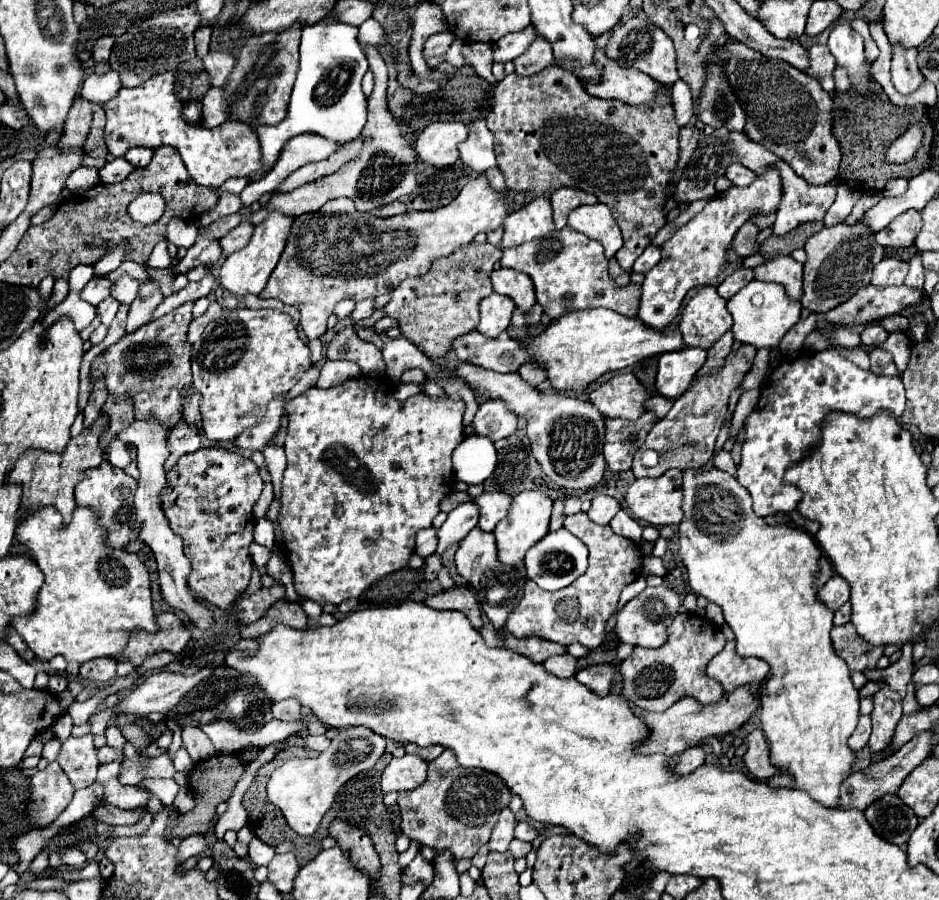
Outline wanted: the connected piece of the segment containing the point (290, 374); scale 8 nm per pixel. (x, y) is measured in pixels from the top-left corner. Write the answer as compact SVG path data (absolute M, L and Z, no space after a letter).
M225 309L219 321L209 323L205 327L201 341L193 345L191 355L193 385L201 393L201 415L205 435L213 441L233 441L235 435L239 435L245 427L259 423L259 419L265 417L267 403L275 395L287 393L309 367L309 347L299 339L289 315L269 309Z

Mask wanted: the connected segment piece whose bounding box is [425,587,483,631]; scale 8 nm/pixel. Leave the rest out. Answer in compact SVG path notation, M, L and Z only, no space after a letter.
M455 587L455 589L449 589L449 591L441 591L437 595L431 595L431 597L427 597L425 605L431 607L431 609L441 609L441 611L443 609L461 611L469 617L471 625L477 631L481 631L481 627L483 627L479 603L477 603L475 595L471 593L471 589L467 589L467 587Z

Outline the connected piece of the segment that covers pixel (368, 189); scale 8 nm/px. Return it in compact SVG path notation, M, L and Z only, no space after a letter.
M373 45L365 47L365 57L369 61L369 69L375 75L375 87L373 93L367 97L367 125L363 129L363 135L367 135L367 147L359 153L359 159L353 159L347 163L347 167L339 169L337 173L329 175L327 179L321 177L315 183L307 183L303 187L297 187L291 193L279 193L271 195L266 207L261 207L257 212L250 213L250 221L258 225L265 219L269 211L285 211L291 217L319 211L323 203L337 199L337 197L351 197L357 201L357 211L371 211L375 207L387 205L397 201L399 197L405 197L415 187L415 149L413 141L407 141L403 137L403 131L397 127L395 119L389 115L387 109L387 65L379 51Z

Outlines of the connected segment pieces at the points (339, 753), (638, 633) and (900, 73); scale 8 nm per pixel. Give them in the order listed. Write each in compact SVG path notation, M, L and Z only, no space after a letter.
M369 727L341 729L339 735L331 741L329 749L319 753L315 759L289 759L281 767L277 767L267 783L269 801L283 811L289 827L295 833L313 835L319 827L321 817L333 805L341 785L357 773L371 769L385 753L385 741L385 737L377 735Z
M669 585L647 587L637 597L627 601L623 609L619 609L615 633L621 643L641 645L641 647L661 647L665 643L667 623L671 623L671 619L679 613L679 609L681 609L681 599Z
M893 43L893 61L891 61L891 81L893 87L907 95L913 93L921 81L923 75L917 69L917 49L911 47L901 47L901 43Z

